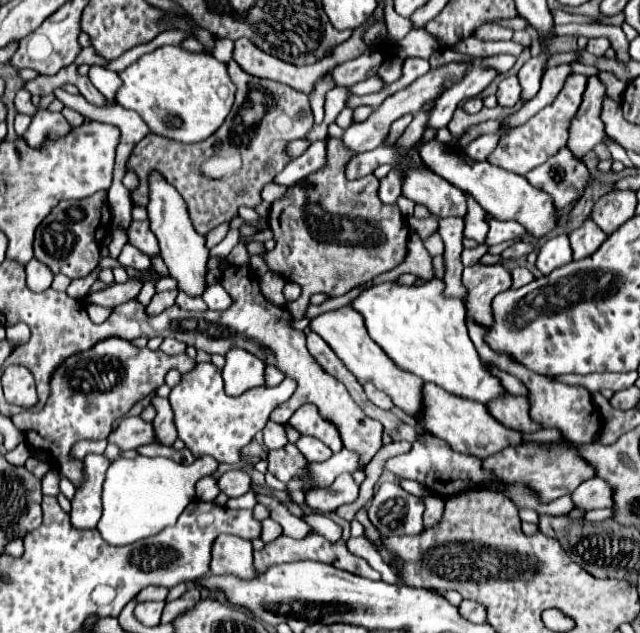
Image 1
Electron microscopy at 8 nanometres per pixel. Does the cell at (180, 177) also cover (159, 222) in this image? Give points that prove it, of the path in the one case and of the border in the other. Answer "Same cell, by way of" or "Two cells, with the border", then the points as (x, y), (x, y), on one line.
Two cells, with the border (153, 171), (161, 172), (162, 176), (165, 176), (170, 181), (170, 184), (173, 184), (174, 188), (182, 195), (187, 207), (189, 207), (191, 221)

